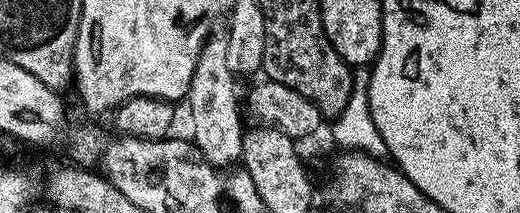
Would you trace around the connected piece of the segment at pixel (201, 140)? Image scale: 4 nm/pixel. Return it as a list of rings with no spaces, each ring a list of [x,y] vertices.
[[[212,32],[203,44],[203,50],[197,59],[197,71],[193,71],[191,86],[185,98],[185,105],[191,108],[190,136],[193,144],[199,148],[204,159],[216,167],[234,166],[243,156],[245,117],[241,112],[241,93],[235,90],[237,78],[233,71],[229,71],[225,52],[228,47],[226,32]]]

